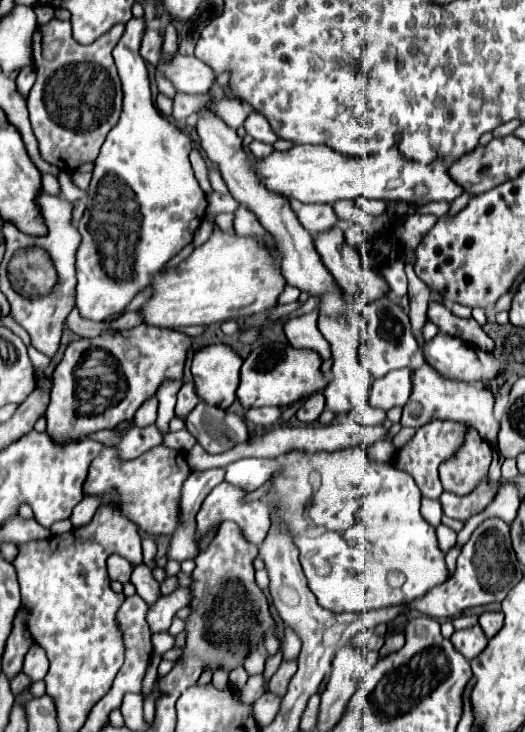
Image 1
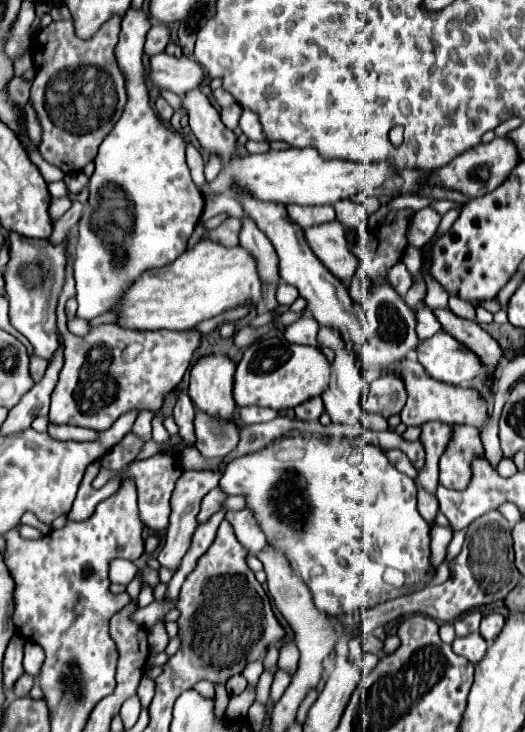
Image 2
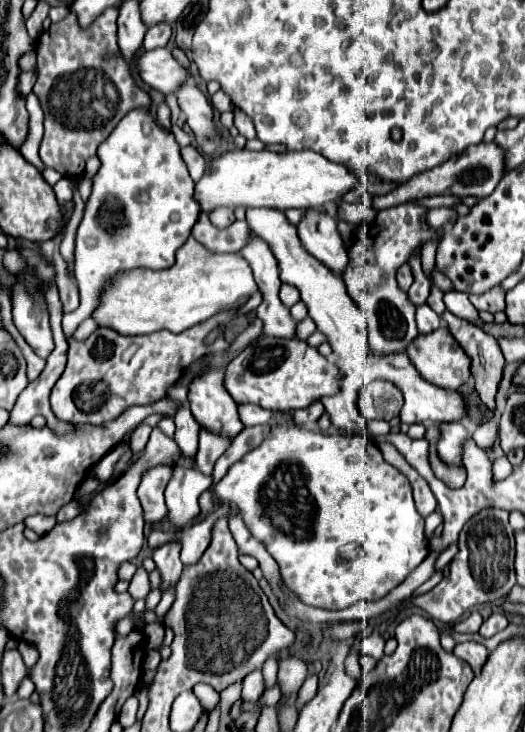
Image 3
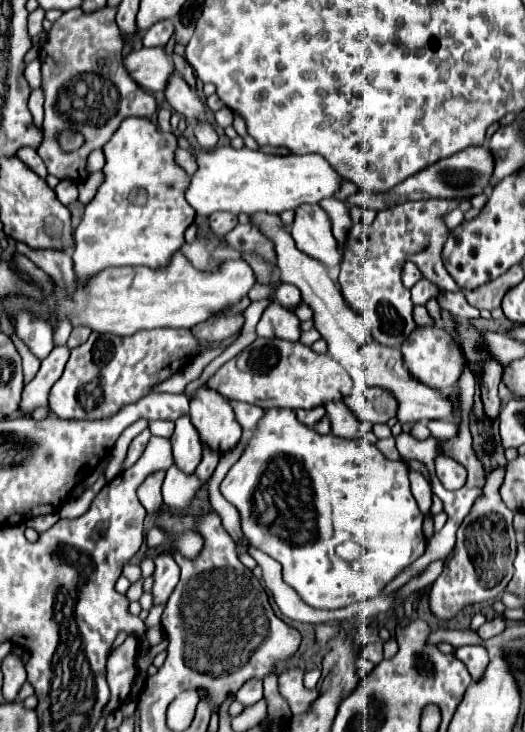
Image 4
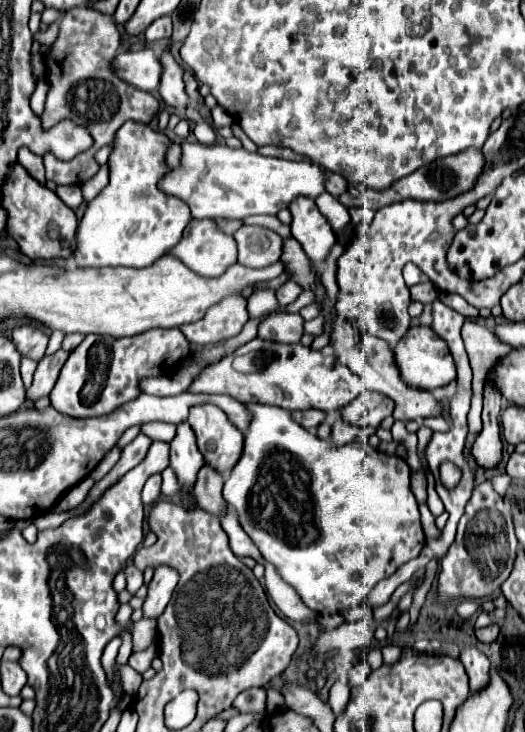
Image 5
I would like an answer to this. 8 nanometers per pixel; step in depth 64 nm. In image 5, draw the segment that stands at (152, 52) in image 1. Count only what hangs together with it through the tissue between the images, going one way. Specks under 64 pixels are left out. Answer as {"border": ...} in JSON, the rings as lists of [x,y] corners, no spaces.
{"border":[[[164,16],[164,18],[158,18],[156,22],[152,22],[152,26],[146,28],[144,36],[148,42],[152,40],[160,40],[160,38],[168,38],[172,34],[172,22],[170,22],[170,16]]]}

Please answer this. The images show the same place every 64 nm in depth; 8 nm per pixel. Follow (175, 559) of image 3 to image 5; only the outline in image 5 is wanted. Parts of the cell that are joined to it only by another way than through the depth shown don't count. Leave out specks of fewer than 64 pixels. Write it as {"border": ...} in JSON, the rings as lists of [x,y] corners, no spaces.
{"border":[[[158,566],[156,568],[154,578],[148,586],[148,594],[144,598],[144,606],[142,606],[144,618],[158,618],[164,612],[176,582],[178,582],[176,570],[172,570],[170,566]]]}

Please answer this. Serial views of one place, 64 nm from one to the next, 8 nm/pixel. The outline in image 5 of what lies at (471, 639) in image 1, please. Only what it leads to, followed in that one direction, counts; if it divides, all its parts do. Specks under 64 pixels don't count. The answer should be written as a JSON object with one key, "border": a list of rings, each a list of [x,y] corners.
{"border":[[[464,646],[460,652],[460,662],[464,664],[470,678],[470,692],[484,690],[490,682],[490,660],[474,646]]]}

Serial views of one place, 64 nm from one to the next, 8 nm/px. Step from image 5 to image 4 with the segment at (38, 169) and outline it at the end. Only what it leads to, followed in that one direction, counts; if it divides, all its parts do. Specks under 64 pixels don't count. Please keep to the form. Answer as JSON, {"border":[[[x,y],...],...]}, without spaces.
{"border":[[[26,146],[26,148],[20,148],[18,150],[18,154],[16,154],[32,172],[36,172],[40,178],[46,178],[48,176],[48,172],[46,172],[46,166],[44,166],[44,162],[42,162],[42,158],[38,156],[38,152],[36,150],[32,150],[30,146]]]}

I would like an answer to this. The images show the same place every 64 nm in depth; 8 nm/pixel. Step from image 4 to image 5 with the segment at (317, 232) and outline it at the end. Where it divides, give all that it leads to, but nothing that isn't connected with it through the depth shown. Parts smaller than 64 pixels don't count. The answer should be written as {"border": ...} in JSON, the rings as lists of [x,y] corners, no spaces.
{"border":[[[296,198],[288,206],[292,214],[292,236],[302,244],[306,256],[314,262],[324,262],[336,236],[328,220],[320,214],[312,198]]]}

